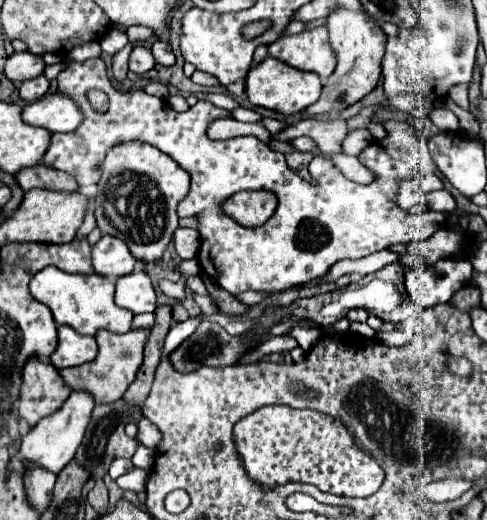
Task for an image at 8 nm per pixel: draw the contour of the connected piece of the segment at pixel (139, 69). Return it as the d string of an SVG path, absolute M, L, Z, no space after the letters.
M135 46L131 56L129 56L129 70L135 72L135 74L145 74L153 66L155 66L155 60L153 60L151 50L147 50L143 46Z

